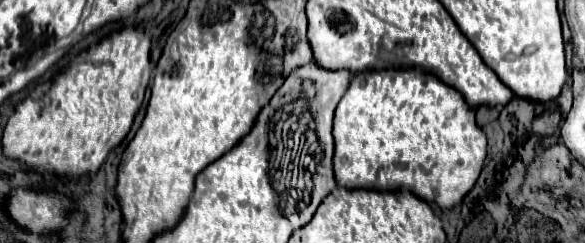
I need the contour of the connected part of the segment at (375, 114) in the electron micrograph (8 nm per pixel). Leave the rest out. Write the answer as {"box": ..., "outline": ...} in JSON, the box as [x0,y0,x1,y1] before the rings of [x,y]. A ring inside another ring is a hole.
{"box":[333,69,487,209],"outline":[[[415,69],[357,73],[335,109],[333,137],[333,173],[339,187],[373,191],[407,189],[415,197],[423,197],[423,201],[435,203],[441,209],[451,209],[463,201],[477,183],[487,157],[485,133],[477,127],[475,111],[465,103],[461,93],[441,83],[437,77]]]}

